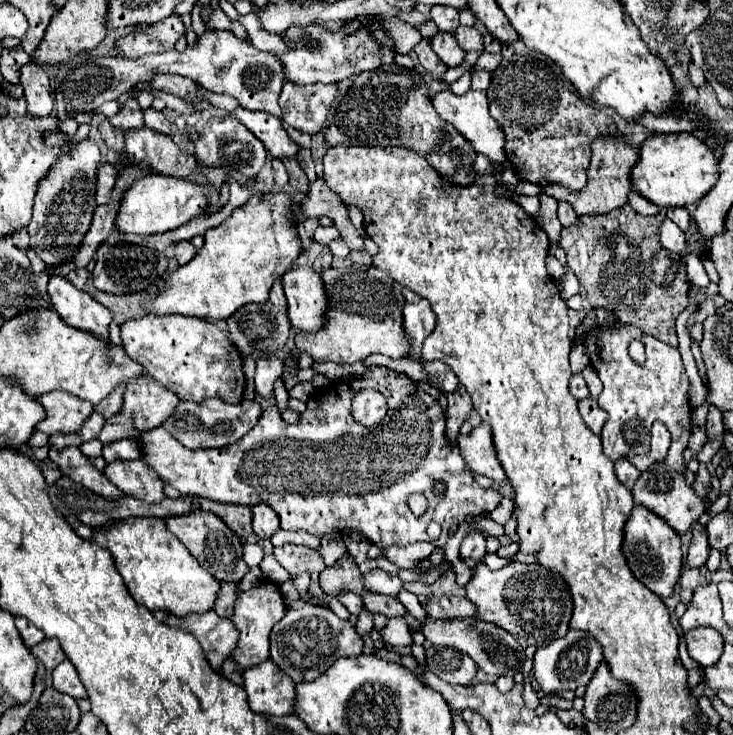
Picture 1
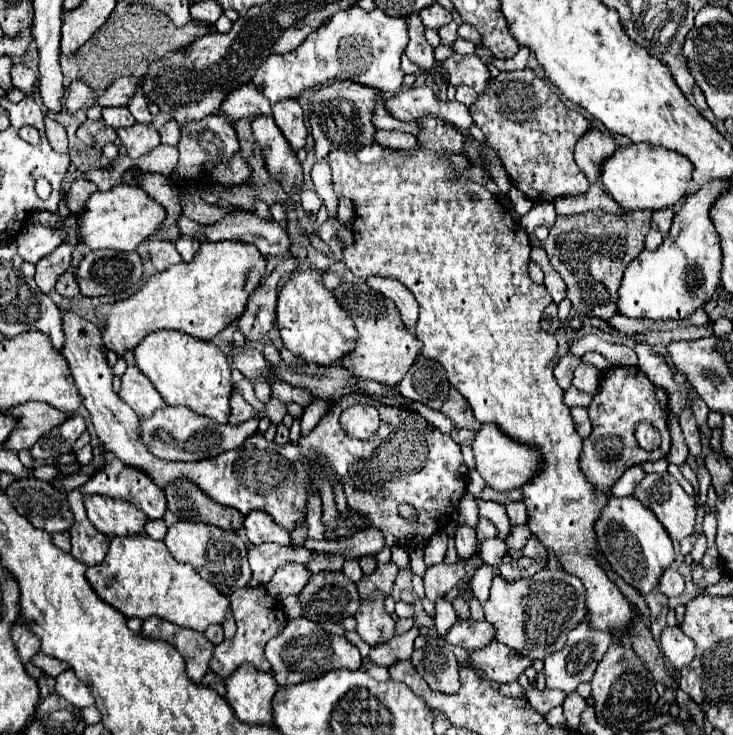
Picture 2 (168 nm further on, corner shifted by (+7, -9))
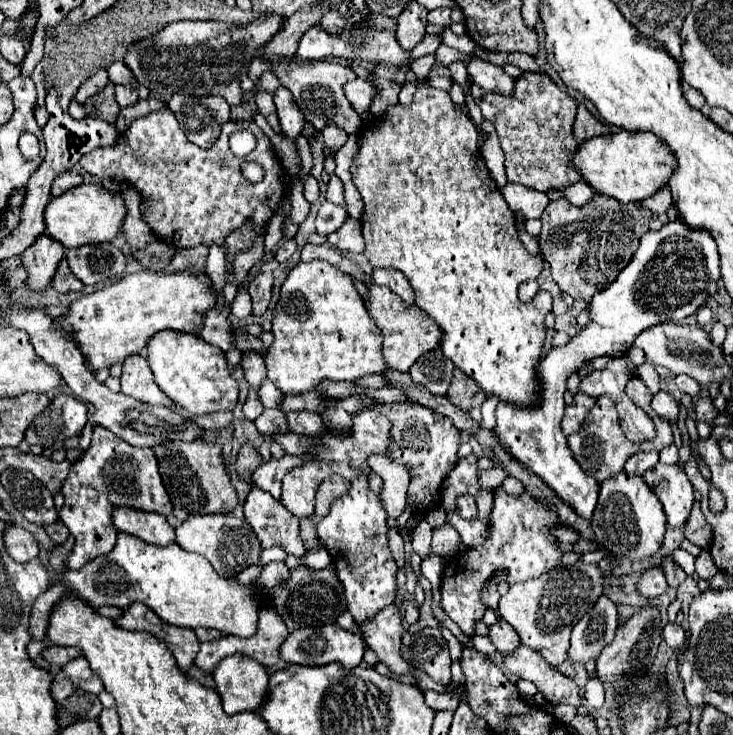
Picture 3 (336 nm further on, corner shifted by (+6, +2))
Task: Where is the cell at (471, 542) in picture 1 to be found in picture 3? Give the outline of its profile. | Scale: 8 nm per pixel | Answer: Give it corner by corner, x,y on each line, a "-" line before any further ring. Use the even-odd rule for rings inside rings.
460,496
458,498
458,510
456,510
464,520
472,520
478,516
478,508
476,508
476,500
474,496

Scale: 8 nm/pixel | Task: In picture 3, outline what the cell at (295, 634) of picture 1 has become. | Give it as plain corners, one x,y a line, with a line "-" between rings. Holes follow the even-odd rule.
326,624
326,626
318,626
318,628
296,628
294,632
288,634
288,638
282,642
280,648
280,658
288,664
300,664
300,666
324,666
330,662
340,662
346,670
362,664
362,656
364,656
364,640
360,636
356,636
350,630
340,628
338,624

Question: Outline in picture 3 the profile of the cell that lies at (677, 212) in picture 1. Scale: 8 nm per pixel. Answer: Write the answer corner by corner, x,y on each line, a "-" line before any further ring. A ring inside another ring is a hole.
662,188
660,192
656,192
654,196
650,196
650,198
646,198
646,200
642,200
642,206
644,208
648,208
648,210
652,210
656,216
660,216
660,214
666,214
668,212
668,208
672,206
672,196
670,196
670,188

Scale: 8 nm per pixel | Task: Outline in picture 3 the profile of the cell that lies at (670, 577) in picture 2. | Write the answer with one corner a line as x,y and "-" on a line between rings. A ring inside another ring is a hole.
654,566
654,568
648,568
642,578
638,580
638,592
646,598
654,598
654,596
660,596
662,592
666,592
668,588
668,582
666,582
666,576
664,576
664,570
662,566

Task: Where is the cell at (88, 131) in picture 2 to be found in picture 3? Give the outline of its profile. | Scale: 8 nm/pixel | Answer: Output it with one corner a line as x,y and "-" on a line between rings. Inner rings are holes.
108,84
106,88
102,88
90,100
86,100
84,106
86,106
88,116
102,118
102,120
114,124
118,118
118,112
120,112
120,106
114,100
114,84

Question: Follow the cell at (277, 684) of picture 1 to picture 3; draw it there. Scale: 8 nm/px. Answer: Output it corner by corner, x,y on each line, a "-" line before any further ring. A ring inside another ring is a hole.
232,654
224,658
212,676
226,714
238,714
244,710
254,712
262,706
270,676
266,666
250,660
250,656

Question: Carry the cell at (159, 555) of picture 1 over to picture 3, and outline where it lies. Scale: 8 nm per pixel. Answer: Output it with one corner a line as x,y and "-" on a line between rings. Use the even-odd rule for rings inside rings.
118,534
112,552
90,560
90,564
84,564
80,570
68,570
64,576
64,586
50,586
42,596
36,598
28,628
32,640
46,638
48,614
66,590
76,592
96,608
128,608
134,602
142,602
172,626
218,628
224,634
242,638
252,636
258,622
258,590
254,586
242,586
236,578
218,576
204,556
190,554
176,542
168,544
166,548
158,548
156,544
146,544
130,534

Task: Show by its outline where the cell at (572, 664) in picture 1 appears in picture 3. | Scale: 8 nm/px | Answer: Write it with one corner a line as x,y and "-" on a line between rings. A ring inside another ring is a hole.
600,596
586,616
572,628
572,640
568,648
568,660
584,664
600,656
602,648
616,636
618,612
616,604
608,596

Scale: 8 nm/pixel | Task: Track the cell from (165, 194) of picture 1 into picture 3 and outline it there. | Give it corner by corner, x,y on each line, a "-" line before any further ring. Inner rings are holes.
80,184
48,202
44,210
46,232
66,248
78,248
94,242
110,242
122,230
126,206
120,192
110,192
102,184

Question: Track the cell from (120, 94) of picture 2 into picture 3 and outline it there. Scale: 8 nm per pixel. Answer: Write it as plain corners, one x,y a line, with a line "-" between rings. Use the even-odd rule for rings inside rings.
98,70
90,80
86,80
86,84
82,84
82,88
76,92
74,100
82,104
86,98
94,96
96,92
100,92
106,84
110,84
110,78
106,76
106,70

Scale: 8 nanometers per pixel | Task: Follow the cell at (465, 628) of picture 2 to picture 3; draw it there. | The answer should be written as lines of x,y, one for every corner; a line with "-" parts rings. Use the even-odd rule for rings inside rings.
496,620
496,624
490,626
488,630
488,638
492,640
492,644
498,648
498,652
506,654
506,652
512,652
518,644
520,644
520,638
518,634
514,632
514,628
506,622
506,620

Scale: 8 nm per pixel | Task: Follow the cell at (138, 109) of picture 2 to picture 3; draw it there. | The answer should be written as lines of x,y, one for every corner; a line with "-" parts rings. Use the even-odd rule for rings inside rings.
114,62
108,68
108,76
114,84
134,84
134,74
126,68
124,62

